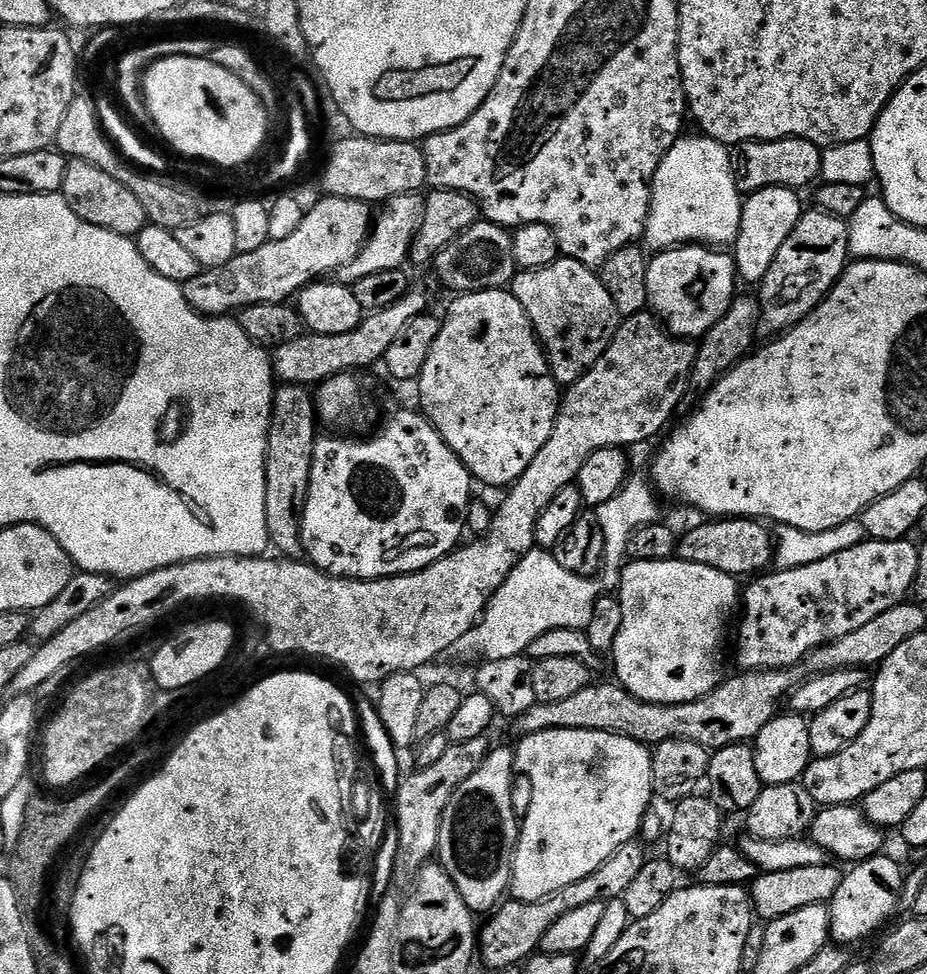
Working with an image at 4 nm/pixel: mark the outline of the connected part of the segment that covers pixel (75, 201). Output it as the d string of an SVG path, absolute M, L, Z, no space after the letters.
M69 159L62 195L70 210L74 210L82 222L90 222L90 226L110 230L119 236L135 238L149 224L146 206L138 202L138 194L134 194L134 190L126 190L118 178L106 174L106 170L98 170L98 166L85 160Z

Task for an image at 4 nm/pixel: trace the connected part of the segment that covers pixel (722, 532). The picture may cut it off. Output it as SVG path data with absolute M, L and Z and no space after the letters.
M712 518L707 522L709 524L700 524L677 539L676 556L679 559L710 566L737 578L755 577L773 563L774 536L772 532L768 533L767 523L755 518Z

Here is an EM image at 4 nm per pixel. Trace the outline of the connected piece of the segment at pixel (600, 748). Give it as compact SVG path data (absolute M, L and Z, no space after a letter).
M546 730L525 736L519 742L514 748L516 771L528 779L532 801L528 804L528 813L522 816L510 892L515 899L534 904L562 892L570 882L594 874L622 845L633 843L644 815L650 811L648 803L654 800L652 754L647 744L598 730Z

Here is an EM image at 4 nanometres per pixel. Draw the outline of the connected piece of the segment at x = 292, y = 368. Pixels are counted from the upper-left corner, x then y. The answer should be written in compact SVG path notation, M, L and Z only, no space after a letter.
M409 290L398 302L394 302L394 306L386 306L386 310L365 315L364 321L346 334L320 336L316 332L308 332L294 338L294 342L286 342L271 353L275 379L284 384L319 386L343 372L359 373L364 370L360 368L368 368L371 364L379 365L386 350L390 350L394 338L398 338L399 332L408 325L410 318L418 318L428 311L427 298L416 290Z

